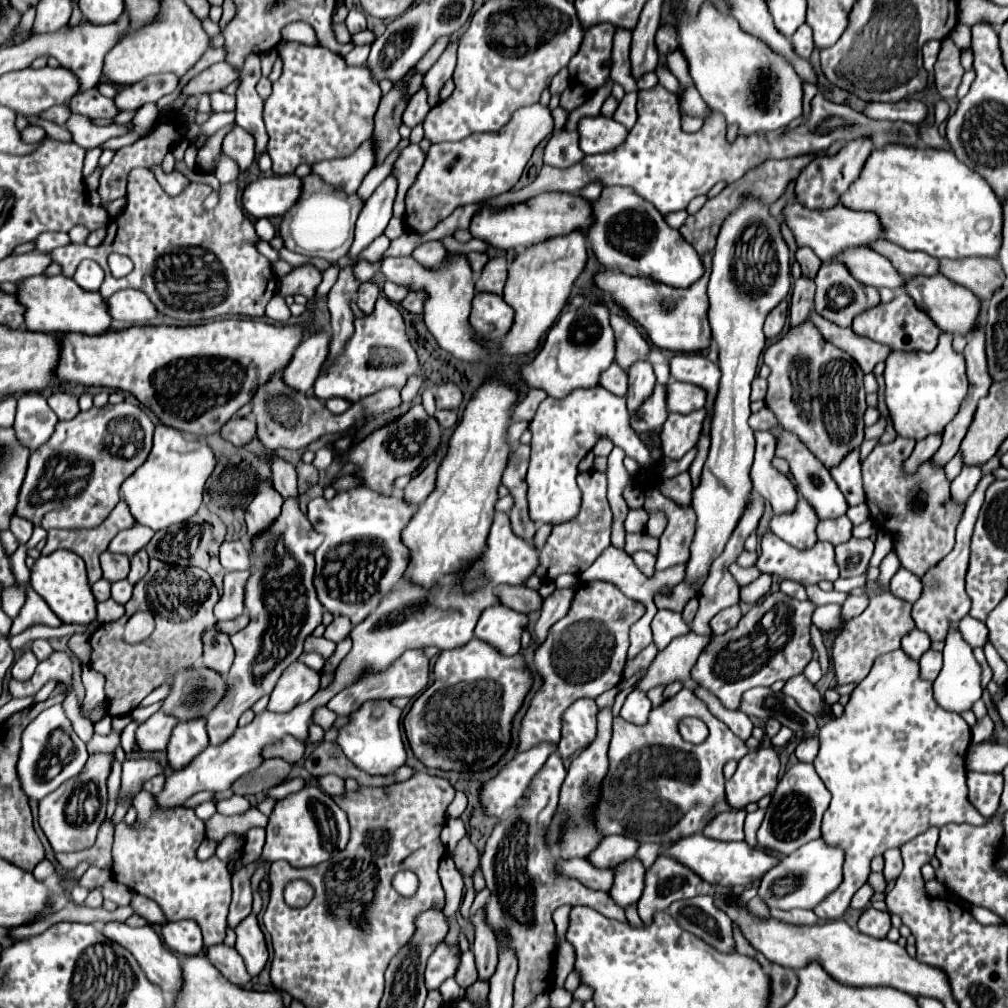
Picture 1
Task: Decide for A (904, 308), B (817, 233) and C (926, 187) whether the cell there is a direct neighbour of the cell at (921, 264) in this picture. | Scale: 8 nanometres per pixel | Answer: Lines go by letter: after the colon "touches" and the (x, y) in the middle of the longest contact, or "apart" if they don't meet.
A: apart
B: touches (874, 240)
C: touches (909, 249)

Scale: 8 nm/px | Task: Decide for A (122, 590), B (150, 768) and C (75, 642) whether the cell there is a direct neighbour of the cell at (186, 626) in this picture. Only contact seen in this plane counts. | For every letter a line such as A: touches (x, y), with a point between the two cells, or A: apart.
A: touches (131, 595)
B: apart
C: touches (91, 649)

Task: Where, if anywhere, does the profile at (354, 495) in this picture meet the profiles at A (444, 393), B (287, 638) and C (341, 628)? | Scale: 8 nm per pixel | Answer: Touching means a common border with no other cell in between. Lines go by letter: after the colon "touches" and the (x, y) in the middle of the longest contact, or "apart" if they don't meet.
A: apart
B: touches (315, 560)
C: touches (346, 617)

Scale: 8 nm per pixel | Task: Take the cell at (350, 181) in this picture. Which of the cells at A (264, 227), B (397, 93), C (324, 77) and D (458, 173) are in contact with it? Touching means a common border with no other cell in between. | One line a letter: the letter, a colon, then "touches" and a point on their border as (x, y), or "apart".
A: apart
B: touches (375, 149)
C: touches (343, 157)
D: apart

